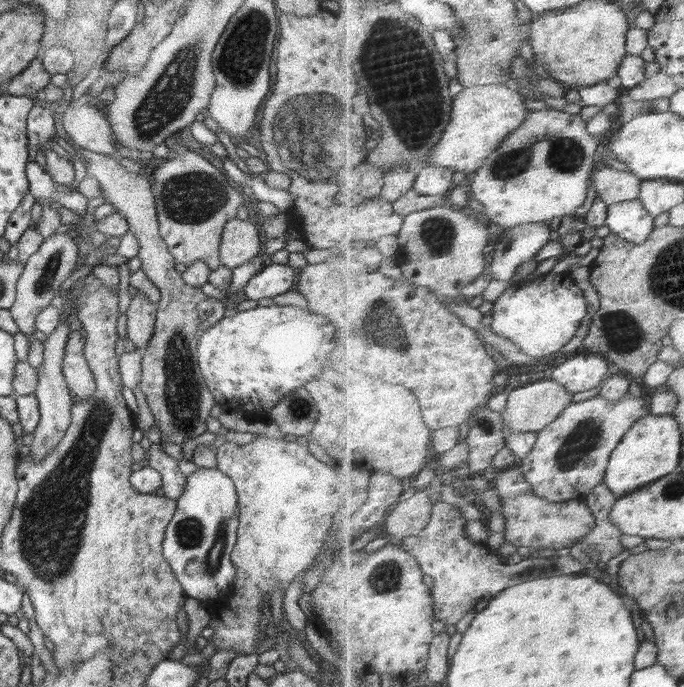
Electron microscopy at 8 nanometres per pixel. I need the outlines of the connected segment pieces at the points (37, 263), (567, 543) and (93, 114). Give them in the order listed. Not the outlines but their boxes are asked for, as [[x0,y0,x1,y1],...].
[[9,233,79,371],[492,468,598,553],[62,104,116,154]]

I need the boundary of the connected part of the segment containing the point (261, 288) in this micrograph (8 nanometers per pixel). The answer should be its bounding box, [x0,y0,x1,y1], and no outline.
[243,264,294,300]

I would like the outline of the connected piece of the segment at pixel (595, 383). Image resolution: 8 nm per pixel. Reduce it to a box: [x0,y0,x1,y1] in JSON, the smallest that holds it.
[552,353,614,394]

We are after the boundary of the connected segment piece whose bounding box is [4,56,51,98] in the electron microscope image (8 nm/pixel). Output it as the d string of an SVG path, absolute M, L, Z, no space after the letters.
M35 58L20 74L12 77L5 83L7 94L12 96L35 96L48 83L51 75L43 67L42 58Z

